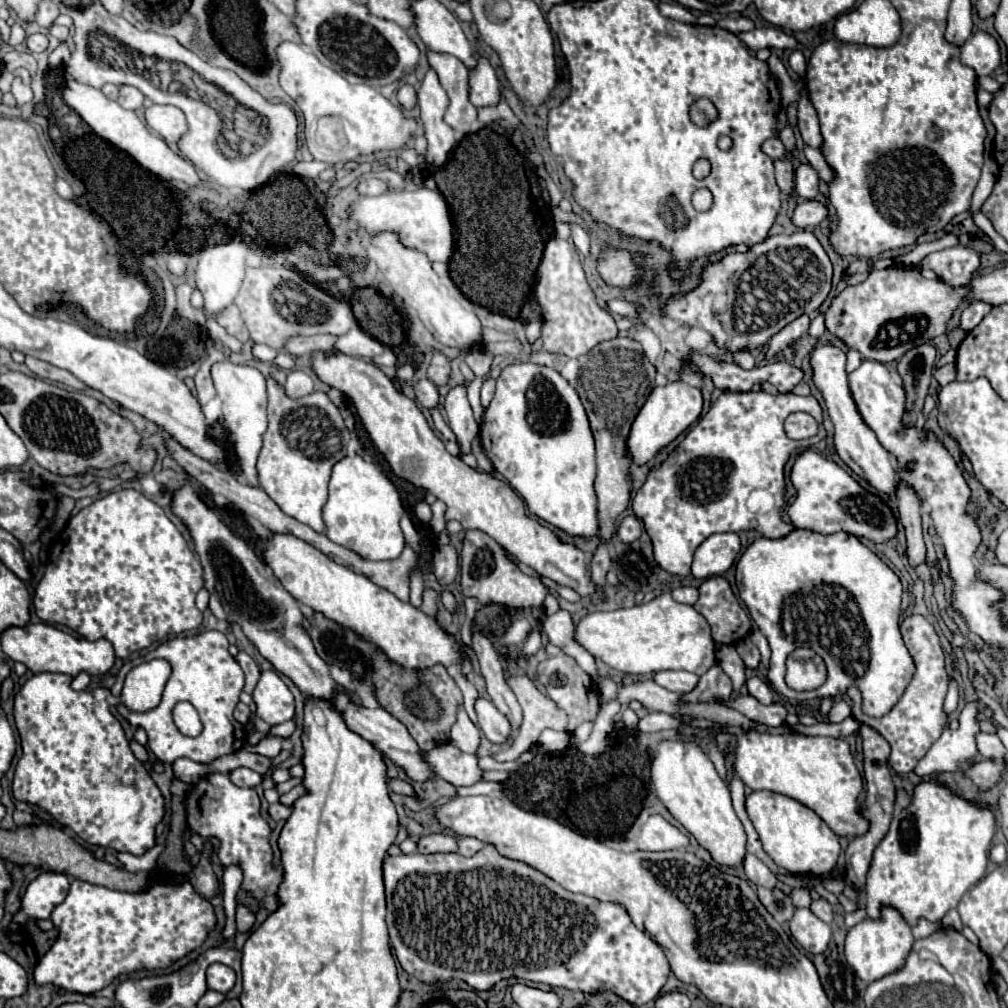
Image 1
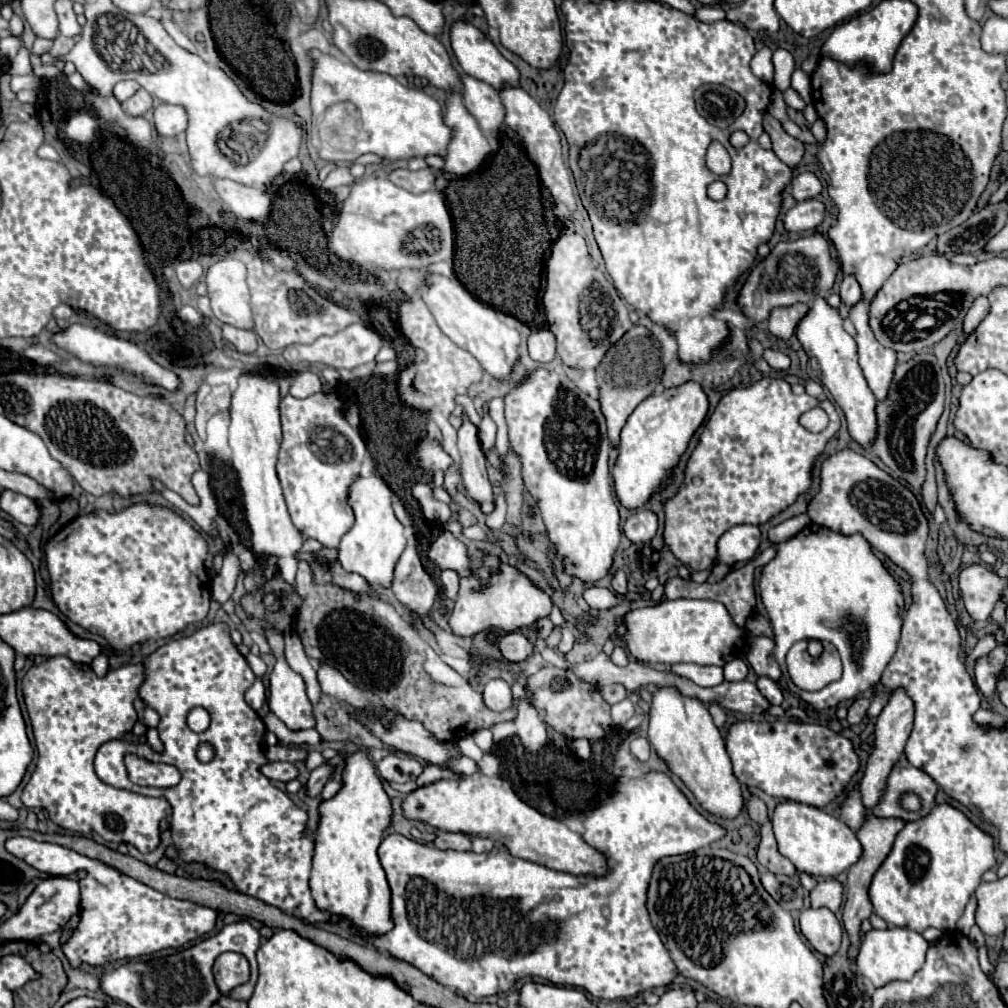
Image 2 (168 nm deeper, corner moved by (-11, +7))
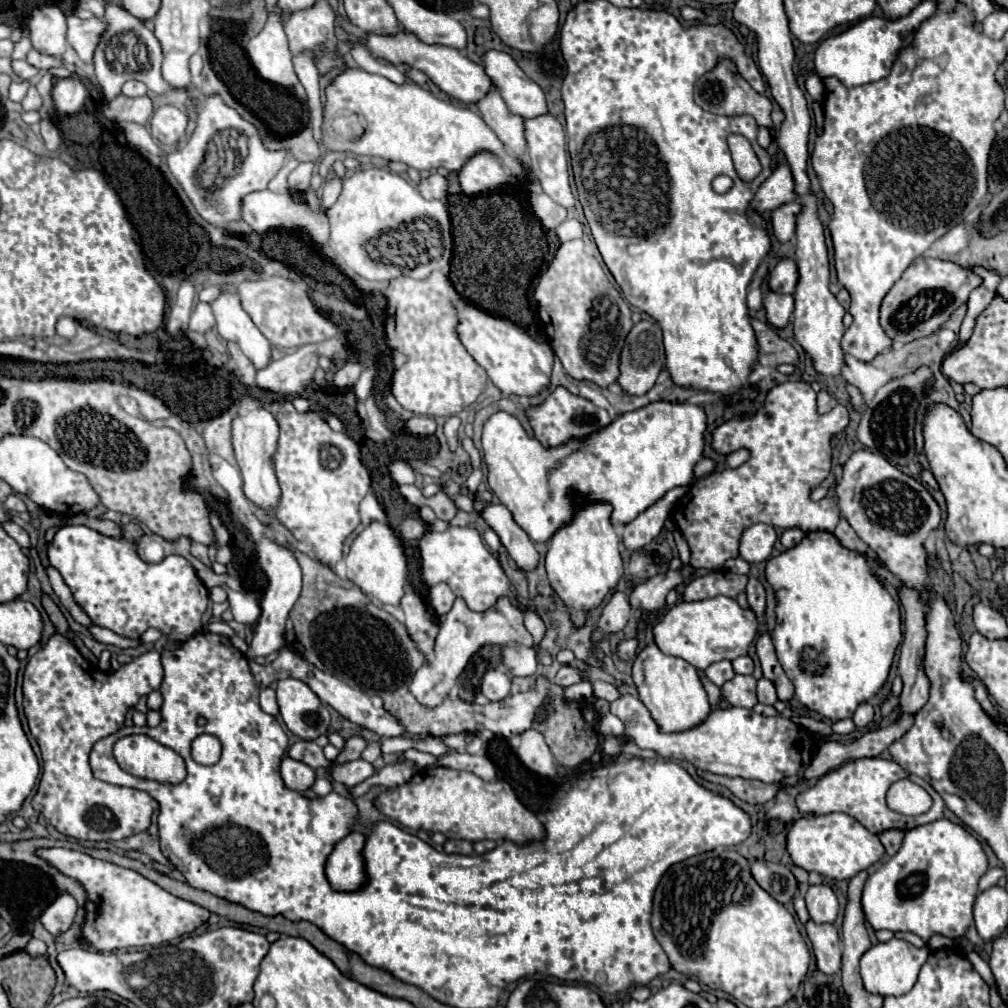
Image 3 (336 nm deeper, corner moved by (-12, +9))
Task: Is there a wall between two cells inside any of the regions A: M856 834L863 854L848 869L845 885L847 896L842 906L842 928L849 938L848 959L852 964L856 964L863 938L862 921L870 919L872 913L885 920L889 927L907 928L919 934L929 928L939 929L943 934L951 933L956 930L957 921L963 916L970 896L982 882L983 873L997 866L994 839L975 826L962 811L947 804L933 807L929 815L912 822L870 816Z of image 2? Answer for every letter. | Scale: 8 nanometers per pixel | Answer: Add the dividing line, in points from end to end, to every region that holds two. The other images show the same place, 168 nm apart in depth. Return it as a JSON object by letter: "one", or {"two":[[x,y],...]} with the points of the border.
{"A":{"two":[[906,822],[894,838],[890,850],[870,880],[867,891],[873,912]]}}

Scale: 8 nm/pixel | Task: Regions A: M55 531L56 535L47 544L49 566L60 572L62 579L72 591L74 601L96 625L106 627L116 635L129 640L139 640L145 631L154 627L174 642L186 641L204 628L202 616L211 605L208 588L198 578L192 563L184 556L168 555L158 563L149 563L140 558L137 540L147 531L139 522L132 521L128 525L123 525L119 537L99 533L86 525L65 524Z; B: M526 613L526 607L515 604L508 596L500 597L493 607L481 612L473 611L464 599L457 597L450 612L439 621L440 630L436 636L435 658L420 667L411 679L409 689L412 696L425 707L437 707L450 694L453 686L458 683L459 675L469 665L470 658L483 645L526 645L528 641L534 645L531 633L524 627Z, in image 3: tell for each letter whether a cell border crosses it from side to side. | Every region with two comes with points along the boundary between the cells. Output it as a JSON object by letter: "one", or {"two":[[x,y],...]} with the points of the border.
{"A":"one","B":"one"}

